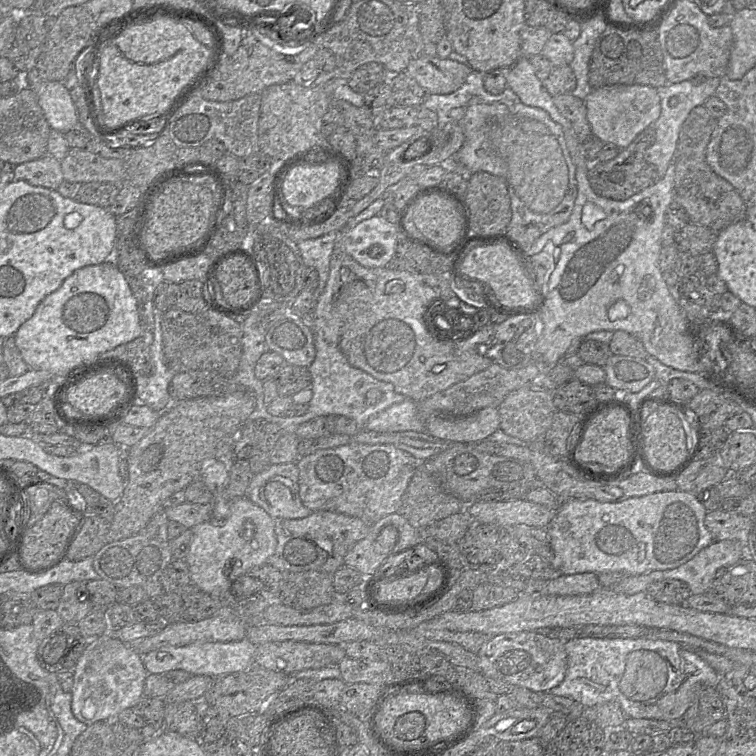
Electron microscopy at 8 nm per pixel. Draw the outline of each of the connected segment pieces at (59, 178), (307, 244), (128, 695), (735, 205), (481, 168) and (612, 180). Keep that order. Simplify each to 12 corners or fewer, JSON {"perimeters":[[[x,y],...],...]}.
{"perimeters":[[[49,154],[13,167],[13,179],[56,190],[61,161]],[[339,233],[297,242],[302,260],[319,275],[314,304],[330,273]],[[113,632],[74,668],[73,715],[113,722],[144,698],[142,656]],[[717,119],[682,124],[674,200],[714,232],[746,219],[736,189],[706,161]],[[472,70],[420,107],[457,124],[467,175],[504,179],[509,226],[568,221],[576,167],[563,129]],[[654,126],[607,162],[591,163],[598,196],[624,201],[660,178],[645,151]]]}

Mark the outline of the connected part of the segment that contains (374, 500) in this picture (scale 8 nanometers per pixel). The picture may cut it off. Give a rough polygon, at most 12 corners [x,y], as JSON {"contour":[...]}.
{"contour":[[392,444],[300,457],[311,511],[374,524],[399,511],[418,461]]}

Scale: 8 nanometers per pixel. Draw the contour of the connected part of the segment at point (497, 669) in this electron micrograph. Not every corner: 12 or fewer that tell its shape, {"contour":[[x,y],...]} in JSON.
{"contour":[[539,632],[491,636],[478,671],[535,693],[567,670],[563,640]]}

